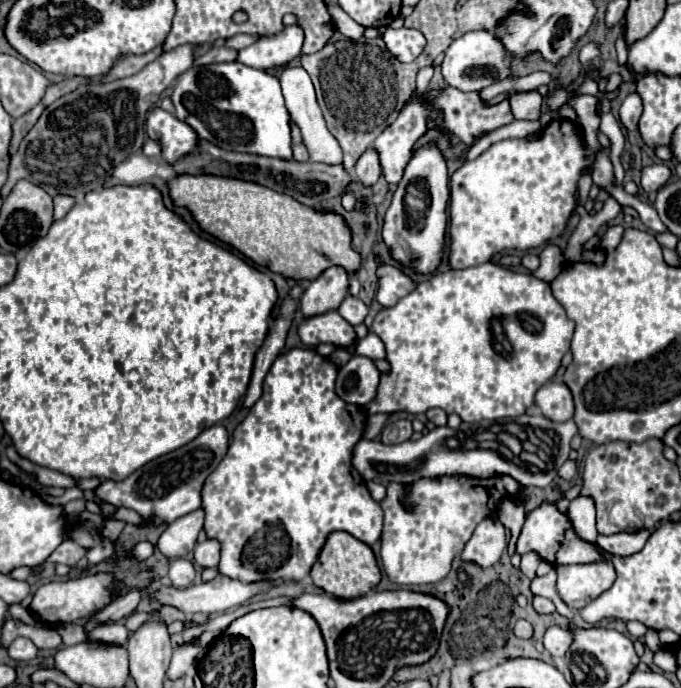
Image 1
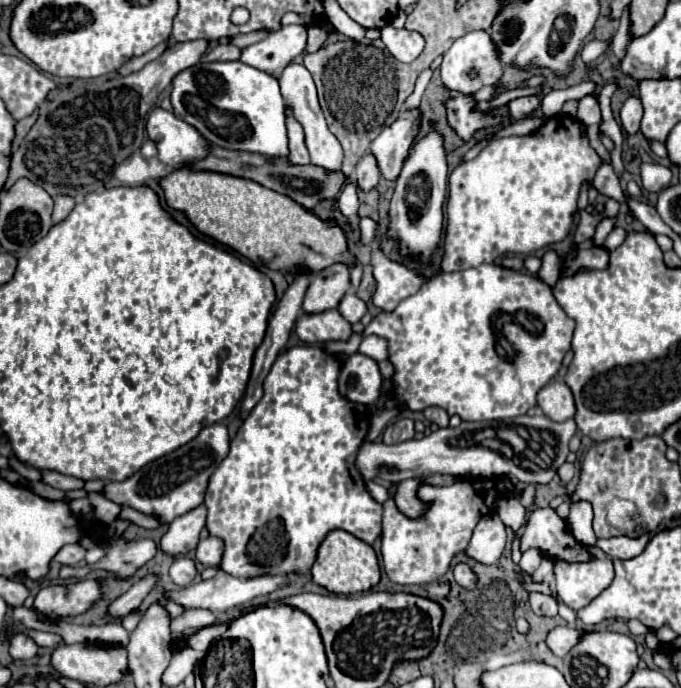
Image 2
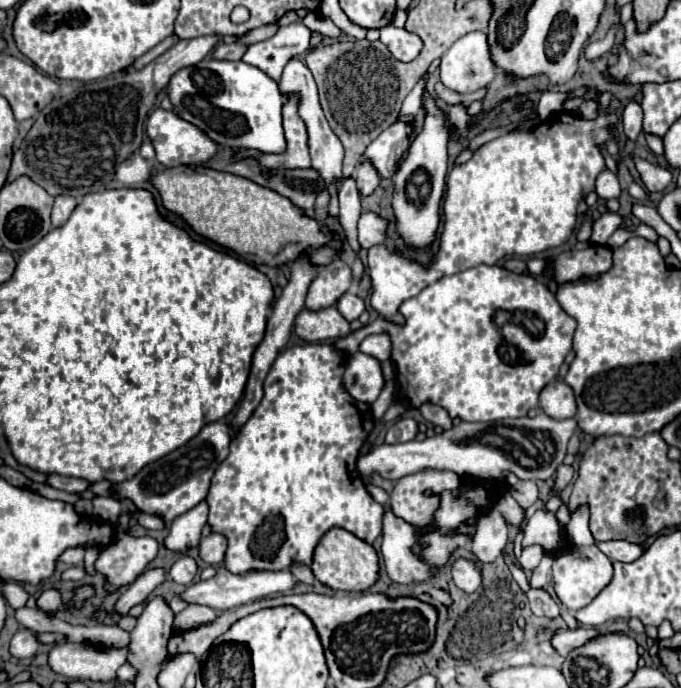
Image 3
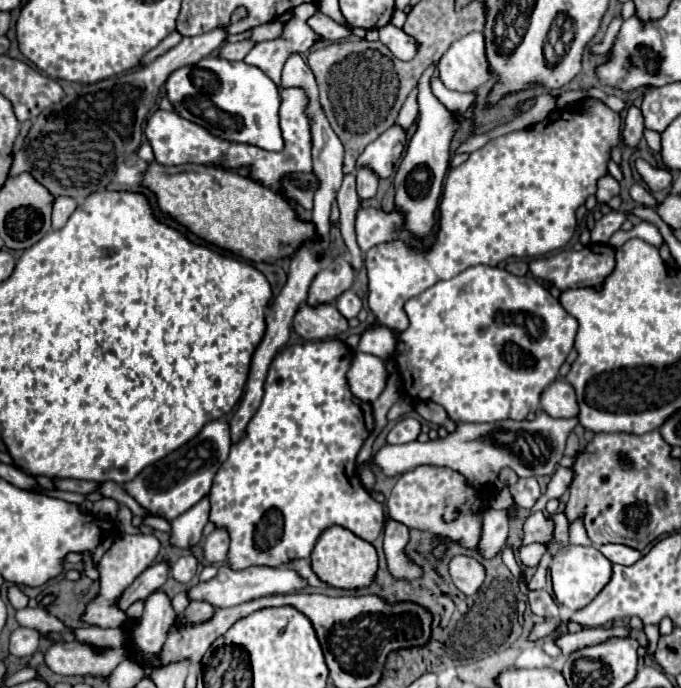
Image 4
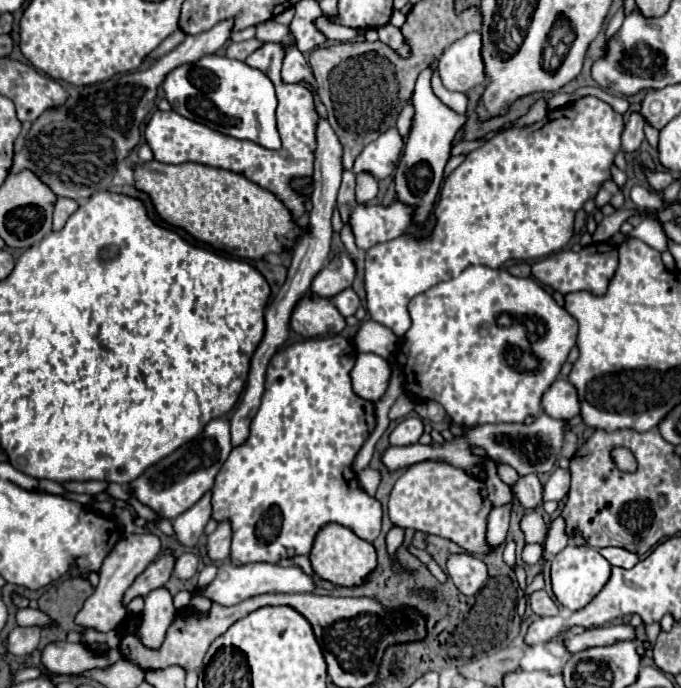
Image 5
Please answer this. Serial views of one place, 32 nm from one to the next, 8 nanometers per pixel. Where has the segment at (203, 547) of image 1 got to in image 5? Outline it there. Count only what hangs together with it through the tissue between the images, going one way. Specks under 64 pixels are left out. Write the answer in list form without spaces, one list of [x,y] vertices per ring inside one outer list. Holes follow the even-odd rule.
[[[218,524],[218,528],[206,540],[208,558],[212,562],[226,560],[230,554],[230,540],[232,540],[232,532],[230,532],[228,524]]]

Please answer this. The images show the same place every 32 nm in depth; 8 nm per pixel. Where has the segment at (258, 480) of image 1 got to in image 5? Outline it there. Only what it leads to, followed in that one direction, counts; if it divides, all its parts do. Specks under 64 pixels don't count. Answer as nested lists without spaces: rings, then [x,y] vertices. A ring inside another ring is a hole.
[[[342,336],[296,342],[278,350],[270,360],[266,390],[260,410],[250,424],[250,436],[240,446],[232,448],[212,486],[212,520],[230,522],[230,558],[236,564],[278,564],[284,558],[308,556],[316,534],[330,522],[350,528],[366,542],[374,542],[378,538],[382,526],[382,506],[360,488],[352,468],[358,450],[376,426],[372,402],[360,400],[352,392],[348,372],[352,370],[354,360],[356,348]]]

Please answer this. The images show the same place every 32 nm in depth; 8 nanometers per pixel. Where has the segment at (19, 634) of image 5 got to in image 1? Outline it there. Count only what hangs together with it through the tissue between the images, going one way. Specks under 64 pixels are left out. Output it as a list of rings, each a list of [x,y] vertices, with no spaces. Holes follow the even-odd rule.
[[[16,638],[10,644],[10,648],[8,648],[10,658],[16,660],[16,662],[20,662],[20,660],[32,660],[32,658],[36,658],[36,652],[38,652],[38,648],[28,638]]]

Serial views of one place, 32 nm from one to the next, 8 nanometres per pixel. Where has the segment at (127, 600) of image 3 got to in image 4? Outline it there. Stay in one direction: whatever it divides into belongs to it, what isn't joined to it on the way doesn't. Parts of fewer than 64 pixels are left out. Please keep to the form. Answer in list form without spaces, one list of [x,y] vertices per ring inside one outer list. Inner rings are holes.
[[[154,564],[150,568],[146,568],[120,596],[118,600],[118,608],[122,612],[126,612],[134,602],[138,600],[146,600],[154,590],[158,590],[168,578],[168,564]]]

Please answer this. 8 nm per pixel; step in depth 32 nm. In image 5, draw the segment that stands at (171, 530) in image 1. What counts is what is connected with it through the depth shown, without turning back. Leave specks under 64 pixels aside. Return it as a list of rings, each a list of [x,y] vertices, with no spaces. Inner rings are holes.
[[[206,492],[192,508],[188,508],[184,514],[180,514],[178,518],[172,520],[174,526],[174,536],[182,546],[196,546],[196,542],[200,540],[206,522],[210,520],[210,492]]]

